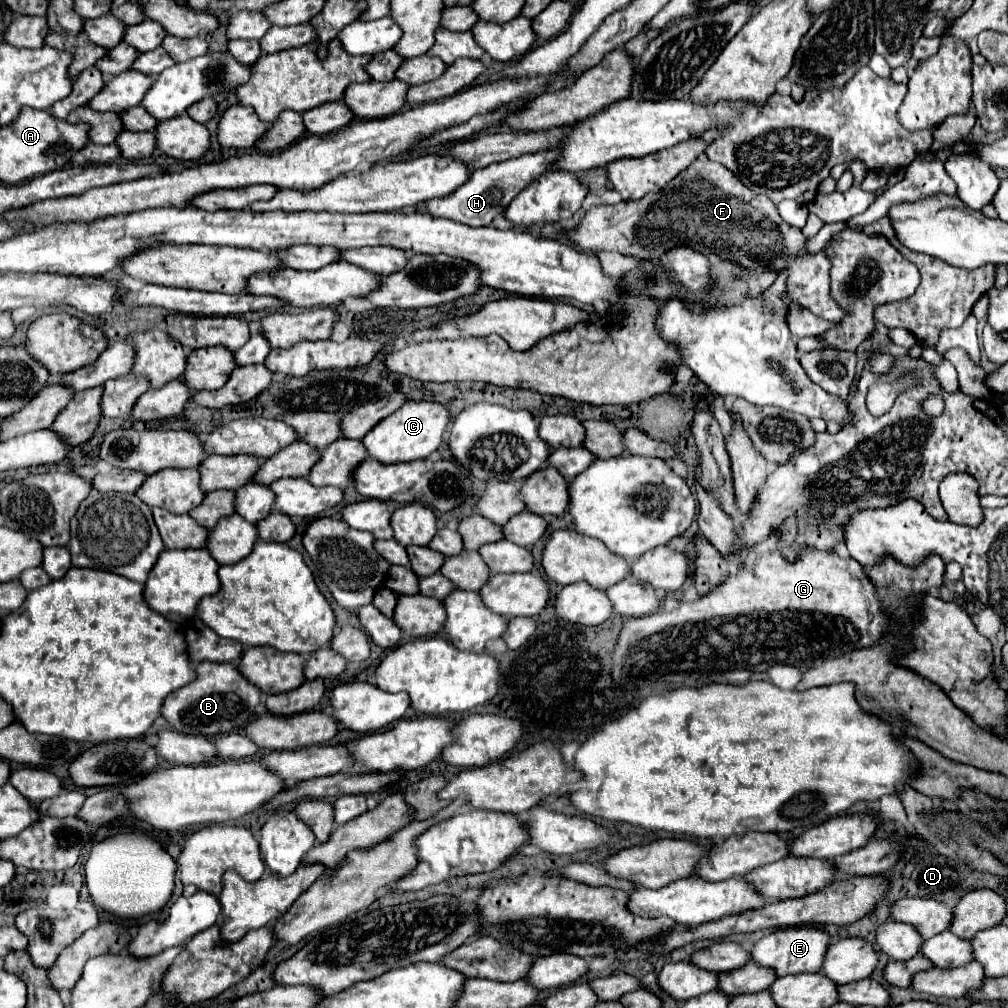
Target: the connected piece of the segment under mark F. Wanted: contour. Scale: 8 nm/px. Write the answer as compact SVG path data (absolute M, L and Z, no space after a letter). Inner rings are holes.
M698 158L690 168L692 174L676 176L664 192L634 202L618 202L616 206L590 208L580 224L574 230L566 230L564 236L586 252L616 250L634 258L658 258L674 246L688 246L704 256L714 254L754 270L788 268L788 296L816 316L838 322L842 310L830 300L830 262L824 252L800 256L798 252L806 242L802 232L778 216L774 202L750 192L750 188L722 164Z

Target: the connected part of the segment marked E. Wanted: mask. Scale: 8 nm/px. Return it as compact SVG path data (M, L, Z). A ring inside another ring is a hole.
M786 928L776 930L764 938L760 938L752 948L752 960L758 966L774 970L776 976L788 976L788 974L800 974L800 972L818 972L822 964L822 956L830 944L830 936L824 930L818 928Z

